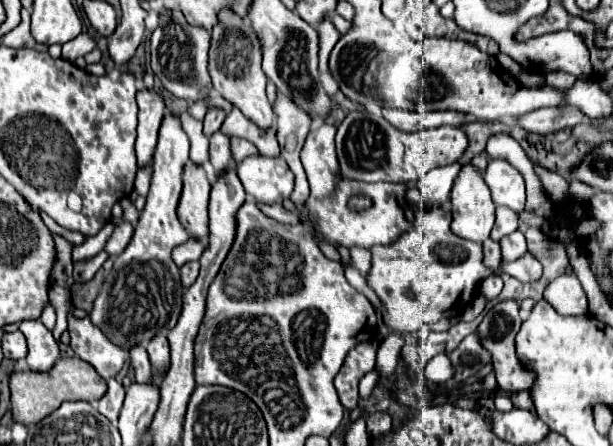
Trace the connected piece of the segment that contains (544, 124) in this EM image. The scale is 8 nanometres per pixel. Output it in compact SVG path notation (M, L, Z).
M572 105L562 107L548 107L548 109L536 109L524 117L518 117L518 125L536 135L550 135L568 127L574 127L582 121L582 113Z

